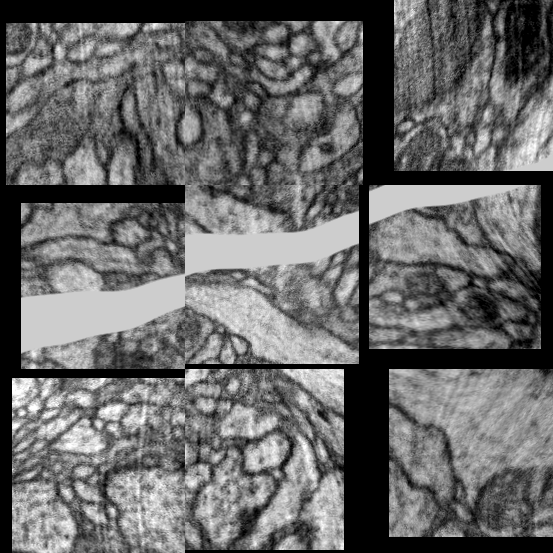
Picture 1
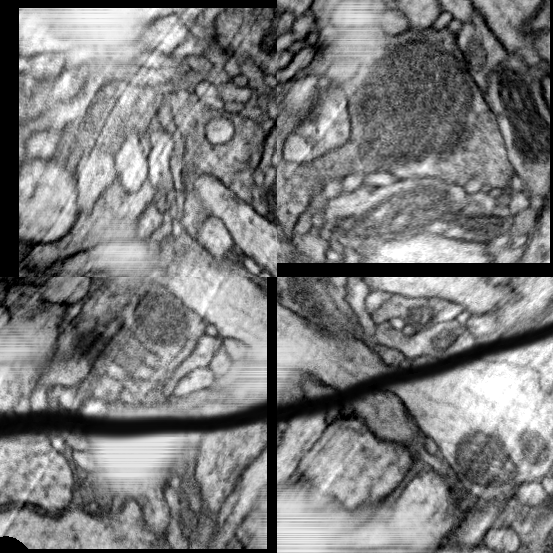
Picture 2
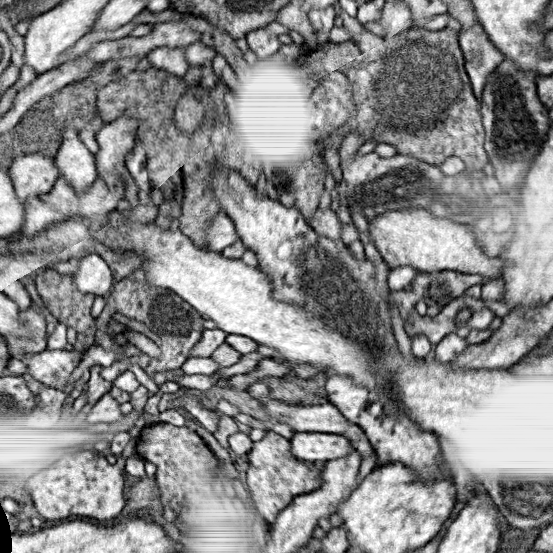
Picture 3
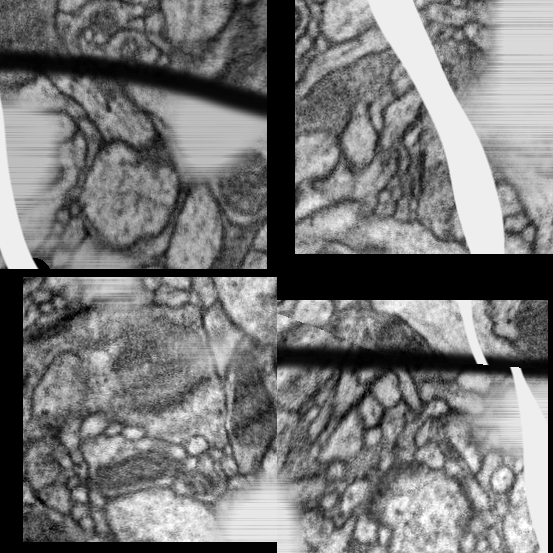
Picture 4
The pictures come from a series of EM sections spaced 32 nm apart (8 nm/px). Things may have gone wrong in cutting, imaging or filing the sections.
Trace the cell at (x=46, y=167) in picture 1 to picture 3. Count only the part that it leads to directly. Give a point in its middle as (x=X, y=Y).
(x=32, y=175)

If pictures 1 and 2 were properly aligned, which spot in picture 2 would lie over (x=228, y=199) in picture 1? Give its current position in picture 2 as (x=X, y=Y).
(x=249, y=209)

